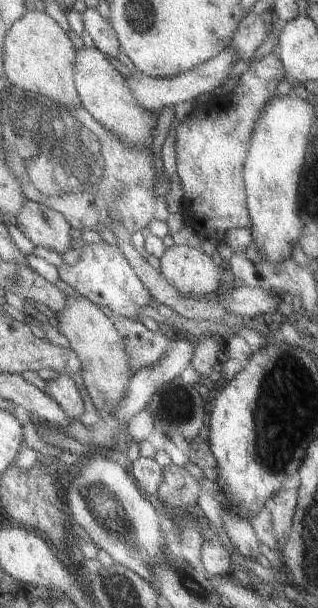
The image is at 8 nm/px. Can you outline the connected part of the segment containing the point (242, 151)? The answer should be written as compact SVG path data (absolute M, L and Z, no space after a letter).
M273 53L259 60L254 57L239 77L234 92L207 92L214 97L210 101L198 102L197 106L208 115L206 119L190 115L177 127L177 175L185 189L185 198L196 207L197 219L202 223L198 233L202 237L212 237L218 244L224 244L230 229L251 227L253 219L249 210L245 166L262 109L273 98L276 87L285 76L280 59Z

